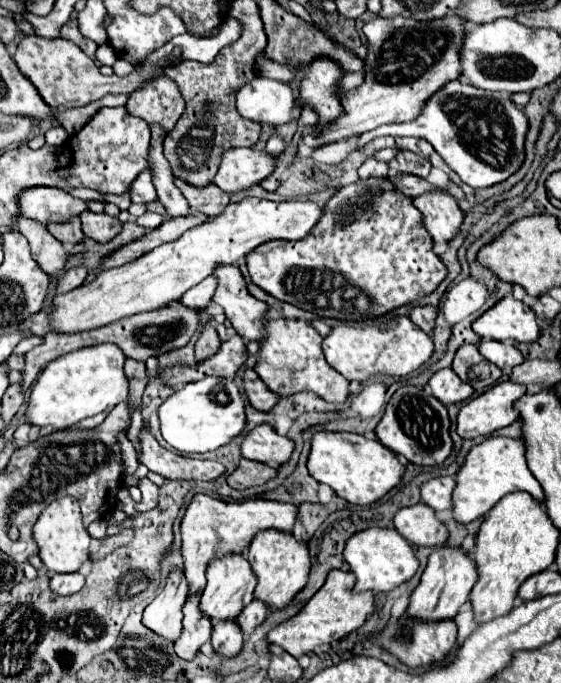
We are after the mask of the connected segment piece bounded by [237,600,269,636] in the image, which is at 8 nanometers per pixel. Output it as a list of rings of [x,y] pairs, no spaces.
[[[253,600],[249,606],[245,606],[245,610],[241,612],[241,616],[237,618],[237,624],[239,624],[239,628],[243,630],[243,634],[249,636],[249,634],[255,632],[257,626],[263,624],[263,620],[267,618],[267,614],[269,614],[267,606],[265,606],[263,602]]]

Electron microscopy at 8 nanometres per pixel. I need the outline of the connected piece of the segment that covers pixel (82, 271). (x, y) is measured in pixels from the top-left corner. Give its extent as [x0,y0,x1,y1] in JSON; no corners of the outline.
[57,266,87,294]

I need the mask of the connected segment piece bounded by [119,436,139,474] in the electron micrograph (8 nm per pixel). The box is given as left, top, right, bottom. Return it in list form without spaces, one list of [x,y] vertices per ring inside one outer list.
[[[121,436],[119,438],[121,442],[121,450],[123,450],[123,464],[125,464],[125,474],[133,474],[137,470],[137,462],[135,462],[135,452],[133,452],[133,446],[131,442],[127,440],[127,436]]]

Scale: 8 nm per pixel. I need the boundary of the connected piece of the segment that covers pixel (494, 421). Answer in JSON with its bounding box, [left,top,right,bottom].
[457,380,525,438]

